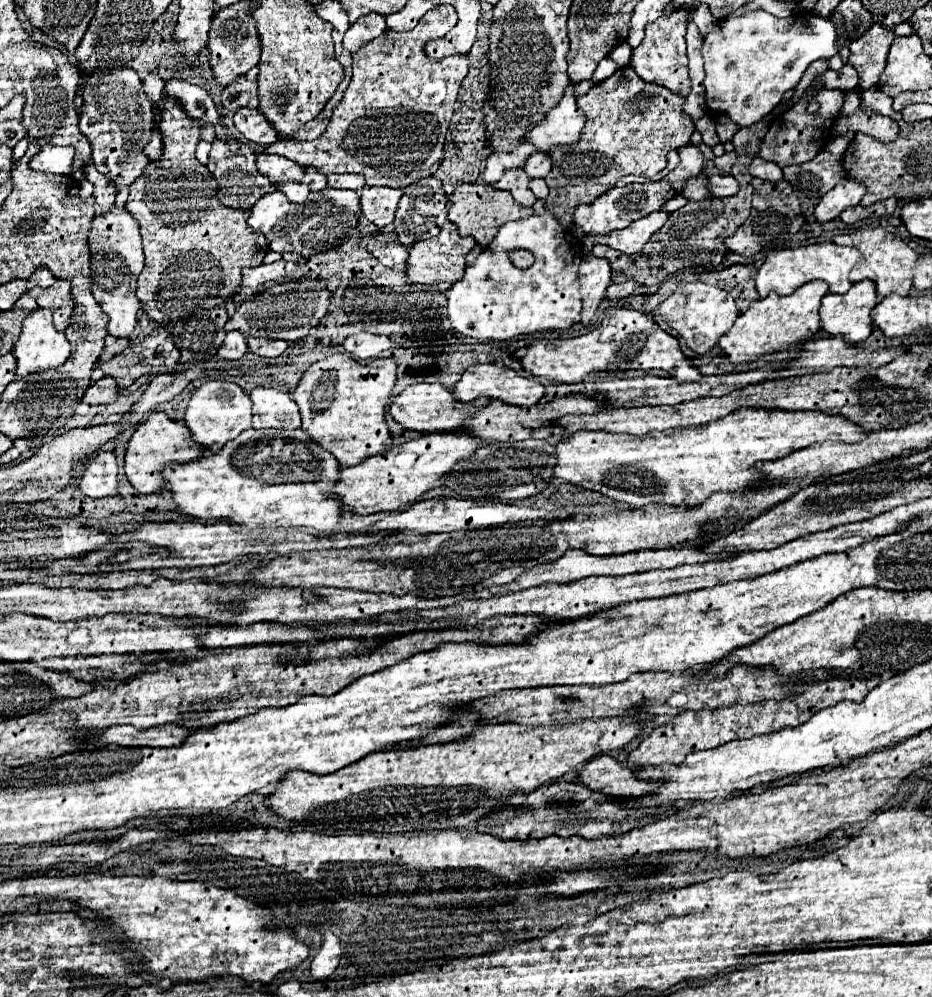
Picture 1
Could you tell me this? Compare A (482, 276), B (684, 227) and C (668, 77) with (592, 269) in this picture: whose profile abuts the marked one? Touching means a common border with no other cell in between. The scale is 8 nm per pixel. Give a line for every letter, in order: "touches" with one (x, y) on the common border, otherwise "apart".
A: touches (579, 288)
B: touches (607, 260)
C: apart

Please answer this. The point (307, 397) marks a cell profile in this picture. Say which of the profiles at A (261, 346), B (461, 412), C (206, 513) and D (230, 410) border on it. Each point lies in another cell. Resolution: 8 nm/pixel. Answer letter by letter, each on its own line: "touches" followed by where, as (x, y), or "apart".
A: apart
B: touches (388, 402)
C: touches (321, 447)
D: apart

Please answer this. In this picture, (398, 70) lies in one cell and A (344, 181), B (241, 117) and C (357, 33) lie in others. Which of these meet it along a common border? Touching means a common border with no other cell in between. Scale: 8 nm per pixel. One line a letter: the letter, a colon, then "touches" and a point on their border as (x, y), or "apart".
A: touches (350, 173)
B: touches (274, 142)
C: touches (369, 41)

